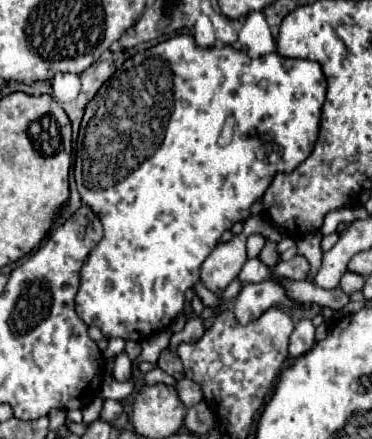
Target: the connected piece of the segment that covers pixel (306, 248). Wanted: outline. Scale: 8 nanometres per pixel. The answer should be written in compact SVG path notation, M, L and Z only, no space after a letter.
M309 234L297 240L297 250L303 254L309 264L311 264L311 276L319 270L319 260L321 260L321 250L319 250L319 234Z

